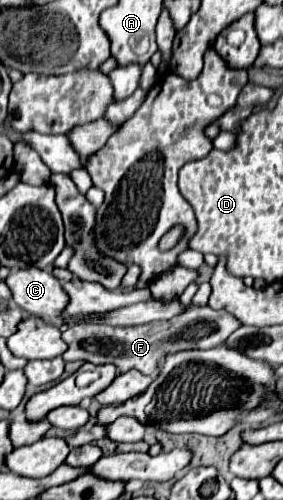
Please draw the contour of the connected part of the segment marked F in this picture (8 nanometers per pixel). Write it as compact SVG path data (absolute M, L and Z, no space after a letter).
M194 307L184 309L184 315L176 315L176 319L144 323L134 327L112 327L112 325L74 325L62 333L68 349L62 355L64 361L90 361L94 365L114 365L118 371L138 369L144 375L150 375L168 351L188 351L188 349L212 349L226 341L240 327L238 319L228 315L226 311L214 311L212 307Z

